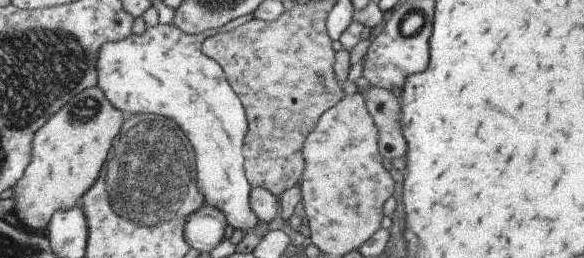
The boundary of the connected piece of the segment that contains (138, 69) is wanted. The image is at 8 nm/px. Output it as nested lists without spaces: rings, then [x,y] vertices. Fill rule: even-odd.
[[[157,23],[153,27],[147,27],[141,35],[129,34],[127,38],[105,42],[99,46],[97,58],[95,58],[95,74],[97,82],[95,86],[101,89],[107,102],[119,110],[132,116],[143,114],[141,122],[168,126],[168,131],[175,134],[180,140],[185,140],[185,148],[193,152],[193,180],[197,183],[197,190],[203,196],[203,206],[213,206],[225,216],[226,226],[232,230],[239,229],[242,236],[259,224],[257,216],[249,208],[249,194],[251,186],[246,180],[243,168],[242,148],[245,134],[247,134],[247,120],[244,110],[233,94],[231,86],[223,76],[219,65],[201,54],[201,42],[208,34],[185,34],[173,24]]]

